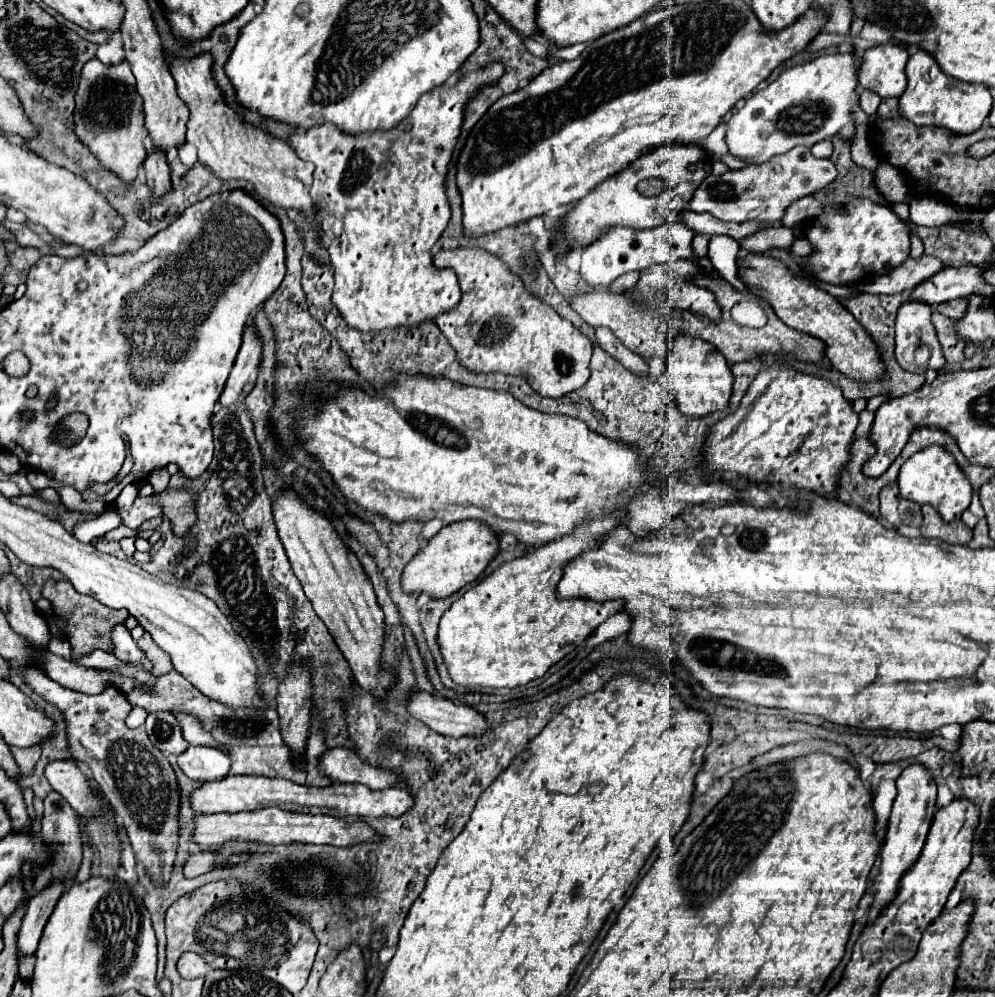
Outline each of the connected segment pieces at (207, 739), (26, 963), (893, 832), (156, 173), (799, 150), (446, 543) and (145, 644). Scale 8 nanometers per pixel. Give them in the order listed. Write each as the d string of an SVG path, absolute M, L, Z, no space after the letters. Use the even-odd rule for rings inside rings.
M171 711L183 731L185 741L189 741L189 745L207 745L207 747L219 747L223 749L223 745L215 745L215 741L211 741L211 733L203 733L203 727L199 727L199 721L195 721L195 717L191 717L191 713L179 713L179 711Z
M35 955L23 957L23 961L19 961L19 977L23 977L23 981L31 981L33 967L35 967Z
M913 763L907 769L903 769L903 773L897 777L897 797L895 797L893 811L889 817L887 835L881 847L881 871L873 881L877 887L877 893L871 905L873 913L879 913L897 895L899 877L919 859L919 853L925 845L933 815L937 811L935 801L937 801L937 785L929 769L919 763Z
M151 149L147 153L143 169L145 169L145 181L155 195L161 197L171 191L171 169L165 161L165 153L155 153L155 149Z
M795 147L787 153L771 157L763 165L747 165L737 171L727 171L725 175L709 175L703 185L693 193L689 207L695 213L709 213L715 217L715 199L725 199L719 207L719 217L723 221L763 221L775 223L781 221L785 209L799 201L801 197L815 195L825 189L837 177L837 167L829 159L819 159L811 153L811 147Z
M459 521L455 525L445 525L429 545L413 557L403 573L403 589L407 593L429 593L435 599L449 597L467 583L475 581L491 563L499 549L499 537L489 525L481 521Z
M144 632L137 644L151 663L153 663L151 673L154 676L161 676L171 671L172 663L169 655L154 643L149 633Z

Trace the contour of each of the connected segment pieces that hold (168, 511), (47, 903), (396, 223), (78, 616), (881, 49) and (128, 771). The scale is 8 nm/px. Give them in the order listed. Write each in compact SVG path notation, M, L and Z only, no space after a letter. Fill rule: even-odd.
M167 487L161 493L155 493L153 503L163 509L163 515L171 523L173 535L185 535L197 521L195 513L195 493L185 487Z
M55 881L55 885L47 885L47 889L39 891L35 897L31 897L27 905L27 913L23 917L23 925L19 931L19 955L31 955L37 949L37 943L41 939L43 927L53 913L59 895L63 895L63 881Z
M491 61L483 69L459 77L449 87L435 87L425 93L409 117L391 131L361 133L359 137L339 131L333 123L315 125L305 131L293 131L289 145L295 153L315 165L311 197L321 219L321 229L331 237L329 255L335 271L333 303L349 327L359 331L381 331L387 327L415 327L425 319L453 309L461 291L453 269L437 269L431 261L431 247L449 223L449 203L445 195L445 177L449 171L453 147L461 135L463 113L471 97L493 85L503 75L505 65Z
M45 581L43 585L43 597L47 601L51 601L51 607L53 607L53 613L59 613L65 621L67 621L67 639L71 643L71 651L75 653L75 657L83 657L95 649L103 649L103 651L109 651L113 653L113 645L111 645L111 629L119 623L125 623L125 619L129 617L129 613L125 609L111 609L111 607L105 607L103 603L95 601L93 597L89 595L79 595L73 585L69 581Z
M889 41L867 49L859 69L859 85L879 93L881 97L901 97L907 87L907 59L909 53L905 45L899 43Z
M33 665L23 667L23 677L31 691L61 709L67 721L71 755L89 769L103 797L113 807L117 819L127 831L139 867L147 871L157 885L167 883L177 855L177 779L167 757L151 745L145 727L127 729L125 717L129 715L131 705L125 701L123 693L115 687L107 687L99 695L77 693L51 681L39 667Z

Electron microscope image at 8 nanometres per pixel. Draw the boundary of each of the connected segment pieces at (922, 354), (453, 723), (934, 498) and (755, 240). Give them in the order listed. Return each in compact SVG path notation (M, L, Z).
M905 301L899 307L897 313L897 321L895 321L895 357L897 363L911 371L911 373L925 373L927 369L935 369L939 371L945 365L945 357L941 353L941 345L935 333L935 327L931 323L931 311L933 307L921 301Z
M425 691L411 695L409 713L427 723L433 731L449 737L479 737L489 729L489 723L475 709L455 705L449 699L435 699Z
M931 445L929 449L919 451L911 459L907 459L899 471L897 483L905 499L915 501L919 505L927 503L935 507L941 513L943 521L947 523L961 519L961 513L969 507L971 497L973 497L973 489L967 475L959 469L955 457L951 457L951 453L945 451L941 445Z
M771 227L765 231L759 231L751 237L747 237L741 243L743 251L753 251L753 253L765 253L773 249L785 249L787 253L791 251L793 245L793 231L789 227Z

